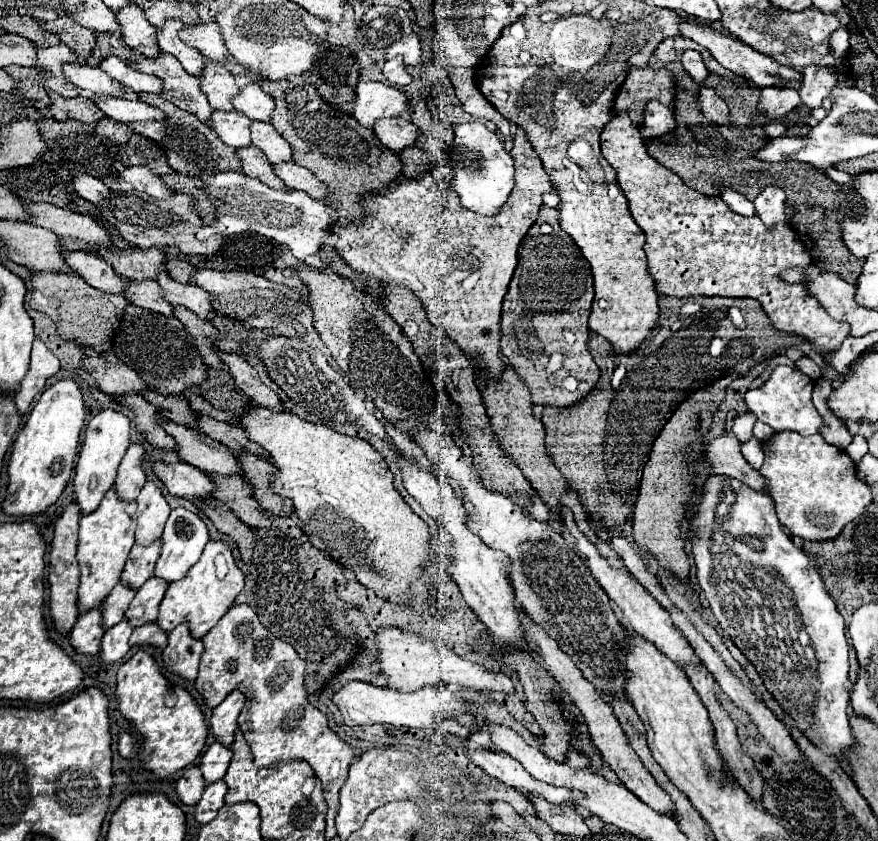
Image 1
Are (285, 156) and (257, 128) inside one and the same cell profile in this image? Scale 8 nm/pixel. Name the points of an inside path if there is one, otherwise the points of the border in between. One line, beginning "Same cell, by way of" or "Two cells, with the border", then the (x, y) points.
Same cell, by way of (271, 138)

